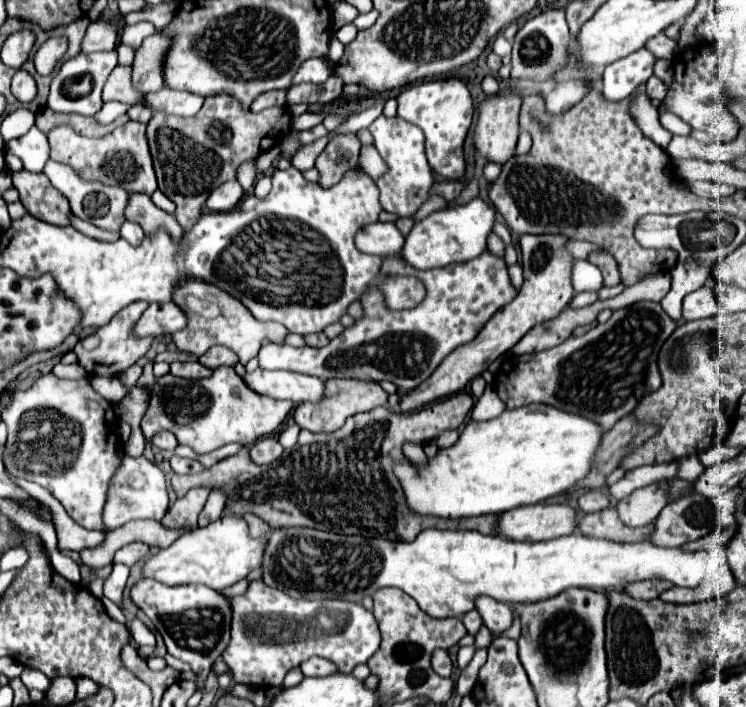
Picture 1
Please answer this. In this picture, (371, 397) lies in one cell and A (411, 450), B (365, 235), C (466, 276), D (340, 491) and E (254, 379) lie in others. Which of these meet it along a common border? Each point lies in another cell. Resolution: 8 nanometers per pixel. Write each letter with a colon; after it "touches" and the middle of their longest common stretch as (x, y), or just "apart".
A: apart
B: apart
C: touches (352, 378)
D: touches (344, 423)
E: touches (312, 401)

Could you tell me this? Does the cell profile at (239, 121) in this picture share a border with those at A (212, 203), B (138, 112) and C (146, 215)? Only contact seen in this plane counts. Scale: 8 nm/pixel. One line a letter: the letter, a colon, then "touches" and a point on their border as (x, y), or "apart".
A: touches (214, 189)
B: touches (151, 116)
C: touches (178, 222)

